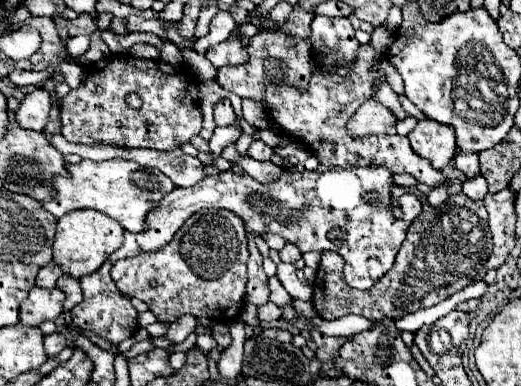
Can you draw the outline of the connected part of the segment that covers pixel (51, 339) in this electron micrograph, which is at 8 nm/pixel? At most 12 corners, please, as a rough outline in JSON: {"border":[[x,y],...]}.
{"border":[[60,332],[44,338],[48,358],[66,348],[68,338]]}

